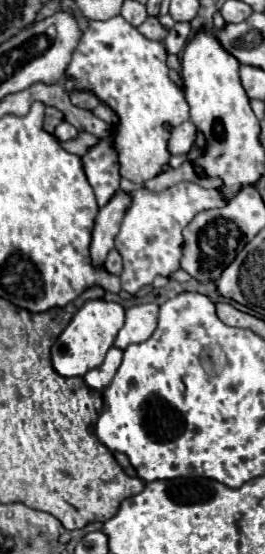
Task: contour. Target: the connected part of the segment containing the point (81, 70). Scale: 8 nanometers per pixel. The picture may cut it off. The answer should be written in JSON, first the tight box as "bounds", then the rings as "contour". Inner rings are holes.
{"bounds":[65,16,189,184],"contour":[[[115,16],[87,24],[65,72],[67,92],[77,88],[91,90],[117,112],[119,124],[113,126],[113,140],[119,152],[121,176],[135,184],[157,176],[167,164],[171,154],[167,150],[169,130],[165,124],[177,126],[189,120],[189,104],[183,90],[171,82],[165,58],[167,50],[161,42],[143,38],[123,16]]]}

